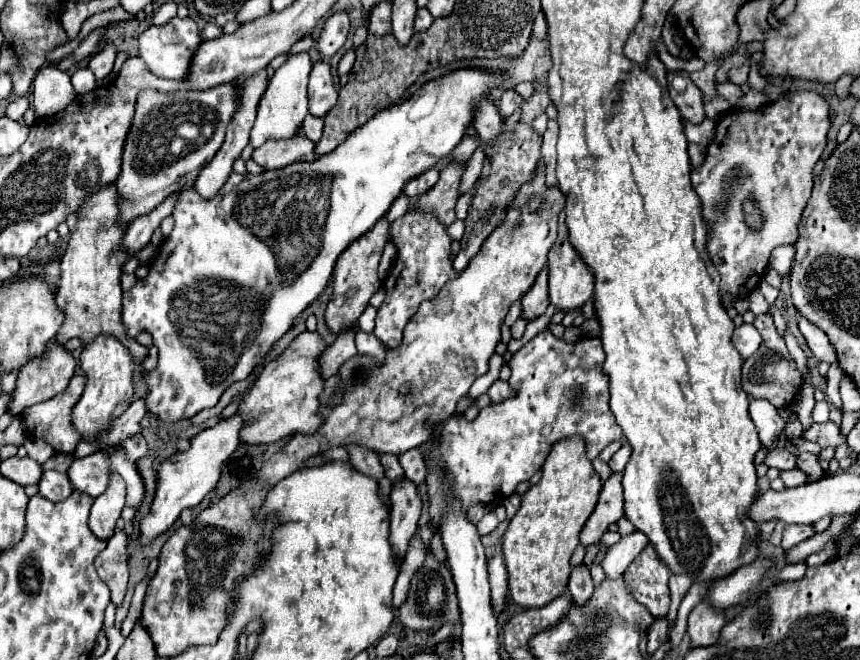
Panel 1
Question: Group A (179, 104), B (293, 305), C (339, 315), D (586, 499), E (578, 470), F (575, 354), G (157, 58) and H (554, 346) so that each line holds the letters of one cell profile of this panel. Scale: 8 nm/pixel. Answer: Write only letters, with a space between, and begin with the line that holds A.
A
B
C
D E
F H
G

